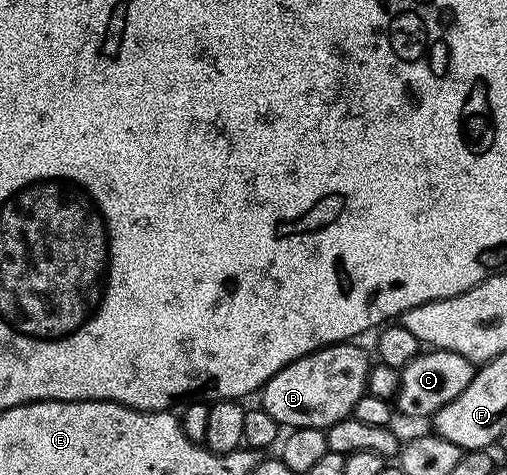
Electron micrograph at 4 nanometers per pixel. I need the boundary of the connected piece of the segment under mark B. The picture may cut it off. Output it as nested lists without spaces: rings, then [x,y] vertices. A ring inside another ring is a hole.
[[[343,342],[340,344],[327,344],[316,352],[309,352],[301,356],[296,362],[284,366],[284,370],[277,372],[267,384],[260,389],[260,406],[272,418],[276,418],[279,426],[287,429],[295,428],[320,428],[328,429],[336,422],[347,419],[353,413],[356,402],[360,397],[367,395],[366,379],[370,376],[372,360],[366,357],[362,348],[357,348],[357,343]]]

